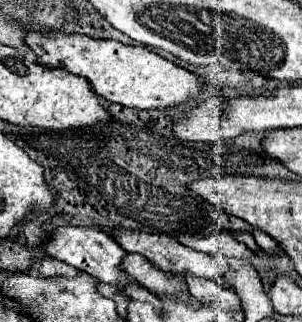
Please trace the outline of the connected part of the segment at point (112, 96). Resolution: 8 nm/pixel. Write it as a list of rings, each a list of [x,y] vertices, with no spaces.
[[[27,31],[27,47],[37,55],[37,61],[47,67],[59,67],[89,81],[93,91],[109,103],[119,103],[137,109],[167,109],[197,97],[203,91],[203,81],[161,55],[139,45],[123,45],[113,39],[93,39],[77,33],[61,31]]]

